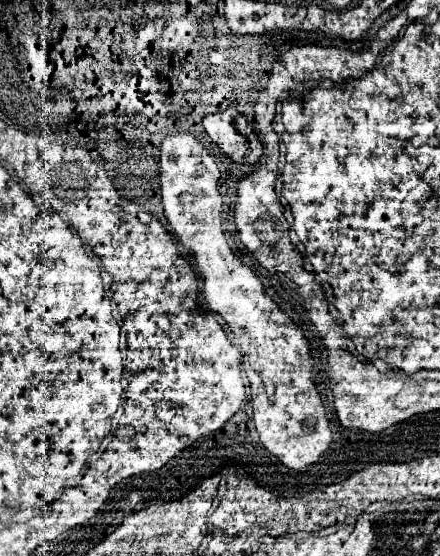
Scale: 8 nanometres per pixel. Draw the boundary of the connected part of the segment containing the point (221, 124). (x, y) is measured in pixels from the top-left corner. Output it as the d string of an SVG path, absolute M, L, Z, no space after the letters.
M227 109L223 113L207 115L203 119L203 127L211 141L217 143L217 147L239 165L257 165L263 153L261 141L257 139L255 129L235 109Z

